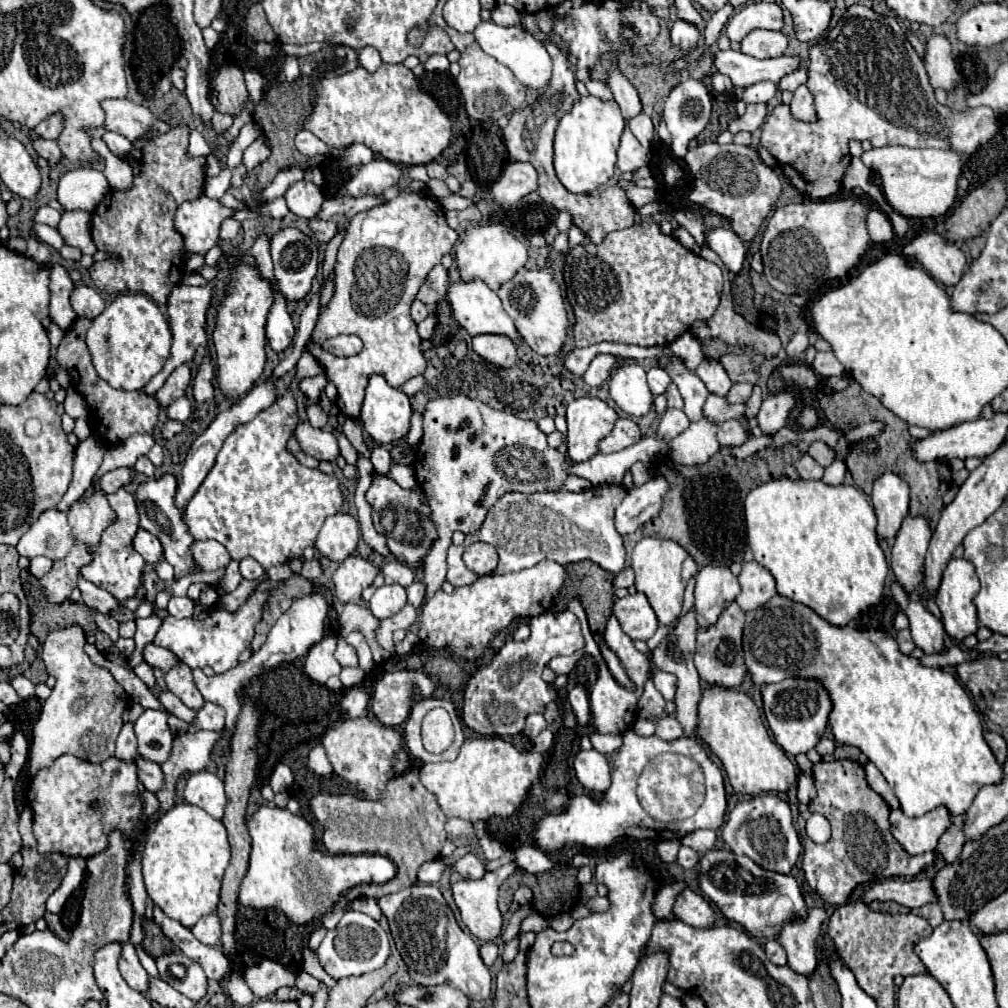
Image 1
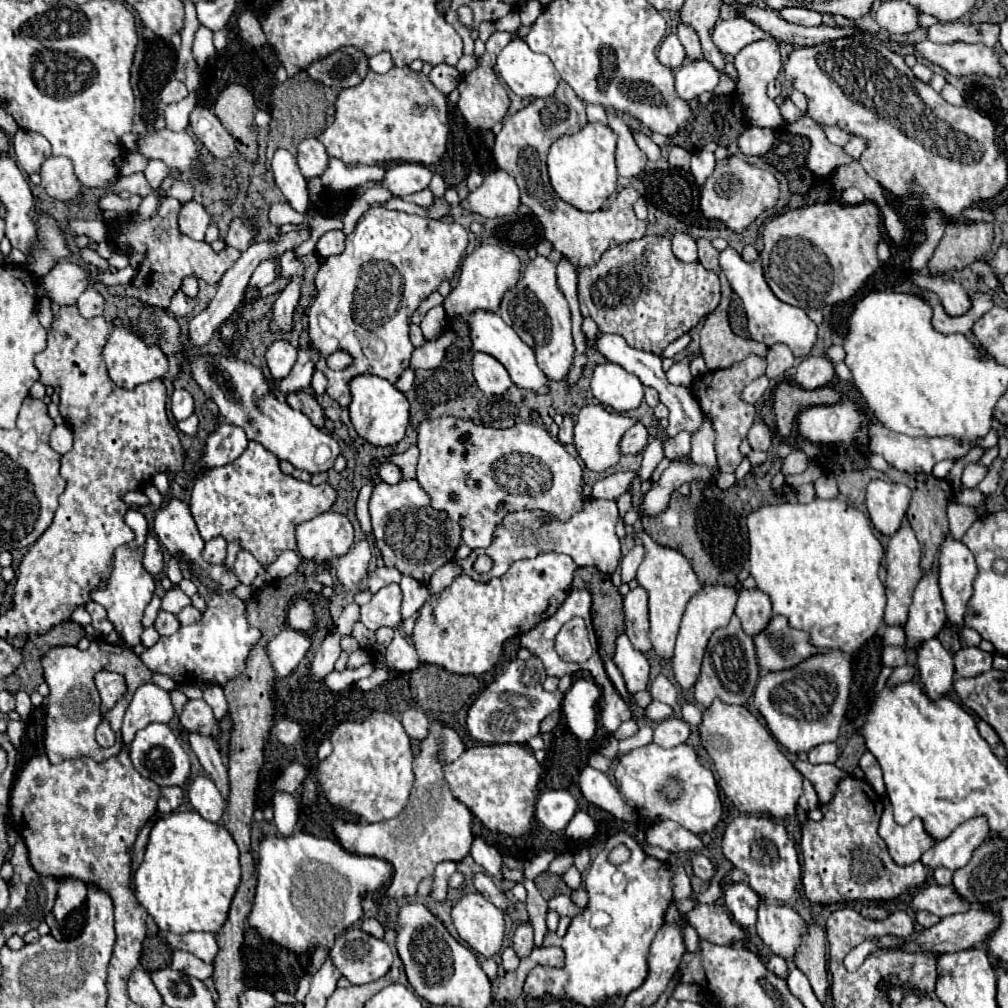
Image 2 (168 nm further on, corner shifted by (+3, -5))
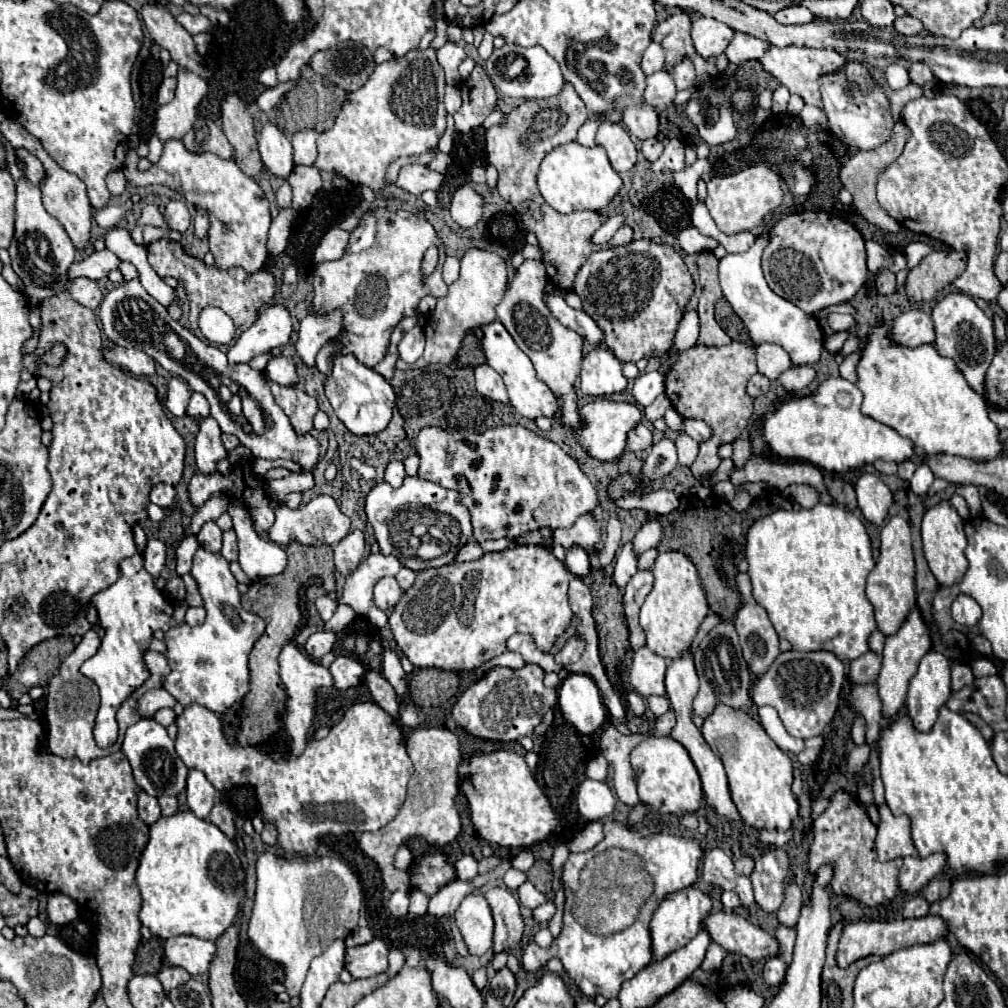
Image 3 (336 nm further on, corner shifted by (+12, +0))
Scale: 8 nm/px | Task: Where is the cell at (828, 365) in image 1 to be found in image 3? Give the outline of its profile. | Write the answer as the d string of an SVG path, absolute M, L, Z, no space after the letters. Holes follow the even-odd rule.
M791 366L777 380L787 392L799 392L815 380L815 370L813 366Z

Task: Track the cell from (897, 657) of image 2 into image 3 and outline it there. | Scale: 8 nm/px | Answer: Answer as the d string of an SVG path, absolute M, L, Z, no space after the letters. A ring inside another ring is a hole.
M865 652L863 656L855 658L851 662L851 668L849 668L849 678L855 682L855 684L865 684L865 682L873 682L881 670L881 662L883 662L883 656L877 654L877 652Z

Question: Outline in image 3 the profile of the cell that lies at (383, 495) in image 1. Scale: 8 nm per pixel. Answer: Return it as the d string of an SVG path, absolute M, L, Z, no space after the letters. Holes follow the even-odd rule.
M417 476L405 478L403 486L391 488L381 482L373 486L367 494L365 514L373 526L381 554L393 554L405 568L421 572L427 568L441 568L453 560L459 550L471 538L469 512L457 502L455 490L445 490L439 484L421 480Z

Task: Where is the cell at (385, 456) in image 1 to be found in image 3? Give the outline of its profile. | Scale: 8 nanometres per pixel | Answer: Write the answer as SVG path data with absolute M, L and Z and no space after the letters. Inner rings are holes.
M399 460L389 462L389 466L385 468L385 474L383 474L383 480L385 480L385 482L389 482L393 488L397 488L397 486L401 486L401 484L403 484L403 478L405 478L403 462L399 462Z

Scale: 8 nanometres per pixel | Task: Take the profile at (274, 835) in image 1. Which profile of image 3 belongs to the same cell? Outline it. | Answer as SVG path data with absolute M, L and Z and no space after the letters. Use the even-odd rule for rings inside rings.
M265 850L257 858L257 888L247 932L261 954L283 964L287 992L289 996L299 996L311 960L333 940L345 938L357 926L361 904L361 884L345 862L333 856L281 858Z

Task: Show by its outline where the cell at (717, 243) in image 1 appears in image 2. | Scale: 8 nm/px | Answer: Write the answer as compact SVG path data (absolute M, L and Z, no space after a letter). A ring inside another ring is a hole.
M728 247L726 251L720 253L720 267L724 271L724 275L728 277L728 283L732 285L732 291L742 299L746 317L748 317L748 331L752 335L752 339L766 343L768 347L774 343L784 343L792 349L794 357L802 359L808 357L812 347L816 345L816 335L818 335L818 327L816 323L806 315L804 309L800 307L792 307L784 301L780 301L768 287L766 279L764 279L764 271L762 271L762 261L760 257L754 263L748 263L740 257L738 251L734 251L732 247Z

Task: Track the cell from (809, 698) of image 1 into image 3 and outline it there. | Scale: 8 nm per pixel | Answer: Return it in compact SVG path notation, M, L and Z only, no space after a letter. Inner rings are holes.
M827 650L819 652L781 652L773 666L761 678L755 678L751 688L751 700L757 708L773 706L785 726L785 730L795 738L813 738L823 734L831 718L835 716L841 686L845 682L843 662Z

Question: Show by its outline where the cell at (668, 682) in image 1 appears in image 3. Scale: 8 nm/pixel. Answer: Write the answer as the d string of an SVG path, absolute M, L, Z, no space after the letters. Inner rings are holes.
M647 646L639 648L633 656L631 668L629 668L629 676L631 676L631 684L633 688L643 696L665 696L665 668L667 668L667 660L653 654Z

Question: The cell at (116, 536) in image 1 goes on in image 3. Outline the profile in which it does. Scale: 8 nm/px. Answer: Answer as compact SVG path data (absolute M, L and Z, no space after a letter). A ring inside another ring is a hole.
M139 524L133 526L133 534L135 534L137 552L119 562L119 580L91 598L91 604L97 608L99 622L101 622L101 628L105 630L105 636L101 640L97 654L81 666L81 672L97 684L101 694L101 706L97 710L95 728L93 728L95 742L101 748L111 746L117 740L115 712L119 704L149 678L149 672L141 660L141 654L149 648L153 630L165 632L177 624L171 618L173 604L165 604L165 596L155 588L153 576L143 568L143 556L139 548L145 550L147 536Z

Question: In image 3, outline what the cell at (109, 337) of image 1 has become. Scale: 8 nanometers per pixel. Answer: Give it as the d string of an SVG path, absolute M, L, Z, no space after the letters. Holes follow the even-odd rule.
M121 346L101 348L101 350L103 350L103 358L113 368L127 370L127 372L131 372L135 376L153 376L155 374L155 362L143 350L121 348Z

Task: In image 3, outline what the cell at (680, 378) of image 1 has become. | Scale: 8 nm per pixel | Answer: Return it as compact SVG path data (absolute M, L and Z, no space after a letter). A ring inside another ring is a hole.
M661 438L659 442L653 444L651 454L647 456L643 464L643 474L645 474L645 484L651 484L657 478L667 476L673 468L677 466L677 448L671 438Z

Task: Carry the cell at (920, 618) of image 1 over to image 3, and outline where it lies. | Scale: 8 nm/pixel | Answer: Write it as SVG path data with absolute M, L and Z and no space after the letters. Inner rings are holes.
M929 650L917 668L917 674L909 682L907 710L913 724L927 732L931 730L937 710L947 702L951 694L951 668L949 660L935 650Z

